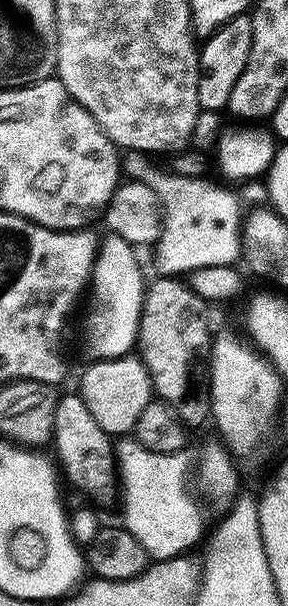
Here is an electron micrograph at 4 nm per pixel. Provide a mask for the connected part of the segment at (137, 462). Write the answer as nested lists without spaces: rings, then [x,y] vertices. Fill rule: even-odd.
[[[133,437],[122,438],[117,445],[117,452],[119,456],[119,475],[123,482],[123,491],[125,487],[125,520],[123,520],[126,530],[131,532],[137,540],[140,541],[143,546],[148,549],[150,558],[154,560],[165,562],[171,559],[182,558],[185,554],[188,554],[189,549],[193,548],[201,539],[205,531],[205,519],[203,517],[203,511],[197,500],[191,495],[191,489],[189,487],[189,481],[187,479],[187,471],[185,469],[185,457],[178,455],[167,455],[167,454],[155,454],[147,450],[140,442]]]

